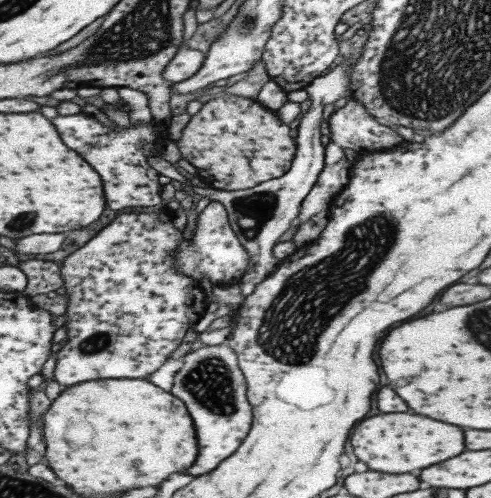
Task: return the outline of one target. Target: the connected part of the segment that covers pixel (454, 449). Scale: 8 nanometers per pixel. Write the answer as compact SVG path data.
M379 414L365 418L359 428L355 428L355 436L351 436L349 444L357 452L357 458L369 468L387 474L403 474L411 470L421 470L425 466L443 462L451 456L457 456L465 450L463 434L459 428L429 420L419 414Z

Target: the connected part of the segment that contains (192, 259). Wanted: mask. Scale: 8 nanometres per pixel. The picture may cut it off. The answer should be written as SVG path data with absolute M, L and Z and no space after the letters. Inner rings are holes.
M210 202L201 213L198 214L196 229L191 239L183 241L179 245L175 264L179 272L185 276L191 276L191 280L200 283L208 278L214 286L238 284L251 262L251 255L247 247L241 243L237 233L231 226L228 210L221 202Z

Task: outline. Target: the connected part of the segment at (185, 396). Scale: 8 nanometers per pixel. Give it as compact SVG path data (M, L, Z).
M228 341L190 351L183 361L185 365L175 375L172 392L181 400L187 400L191 416L195 416L199 444L205 448L199 454L199 464L187 470L187 473L201 476L213 472L223 460L227 460L239 450L247 434L250 434L255 417L247 400L247 379L239 367L238 352Z

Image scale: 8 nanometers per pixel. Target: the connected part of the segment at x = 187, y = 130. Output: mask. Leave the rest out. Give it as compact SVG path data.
M228 91L225 95L216 95L214 99L205 103L183 128L179 140L174 142L179 147L181 158L195 166L197 175L209 187L234 191L255 188L289 172L297 152L297 141L291 134L291 126L279 117L278 111L265 107L257 100L239 97Z

